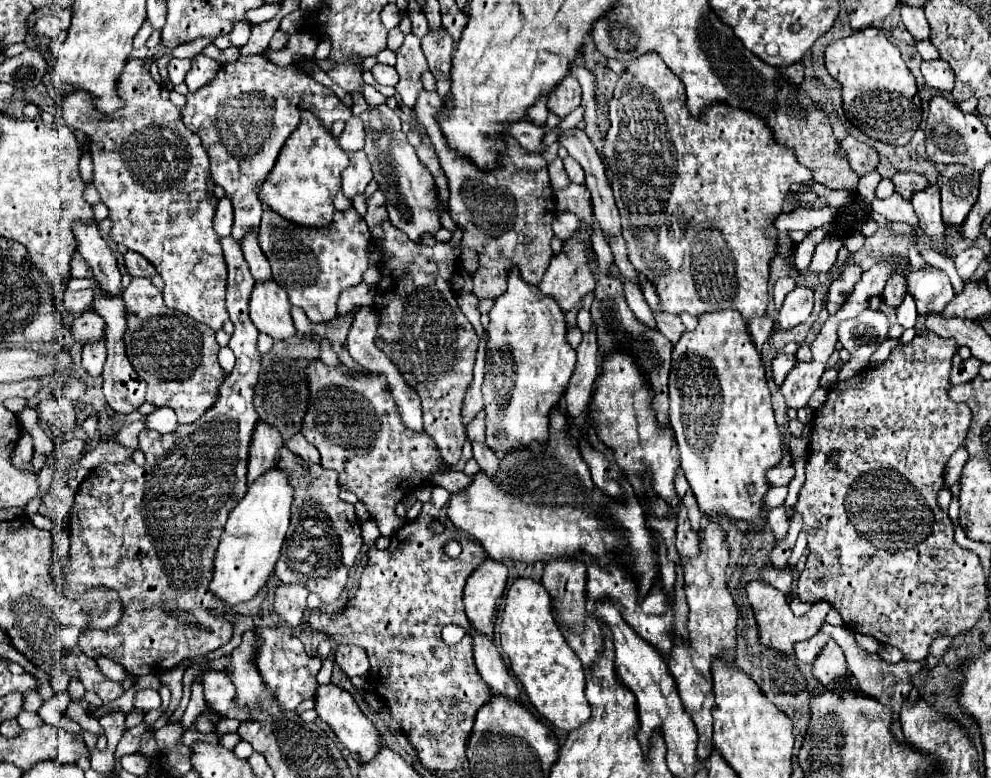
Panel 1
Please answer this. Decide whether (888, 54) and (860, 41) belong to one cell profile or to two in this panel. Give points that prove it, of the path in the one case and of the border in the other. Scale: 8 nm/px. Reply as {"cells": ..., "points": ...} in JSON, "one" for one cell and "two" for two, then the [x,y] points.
{"cells":"one","points":[[877,44]]}

